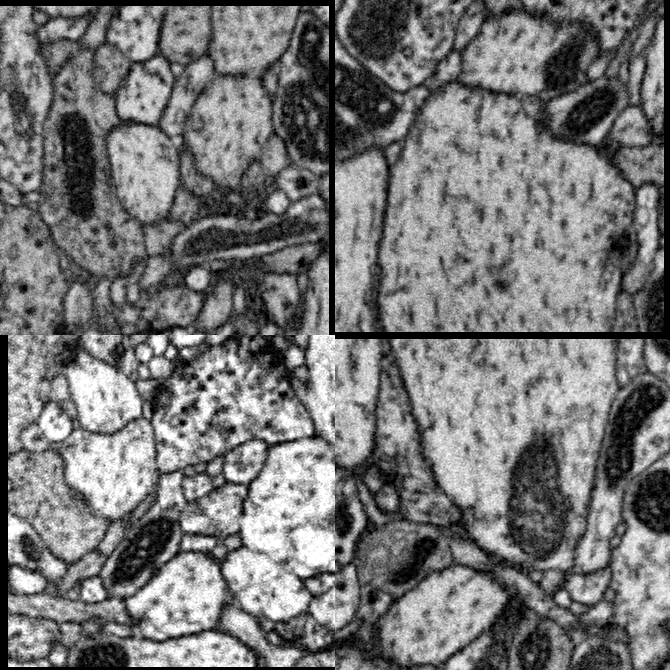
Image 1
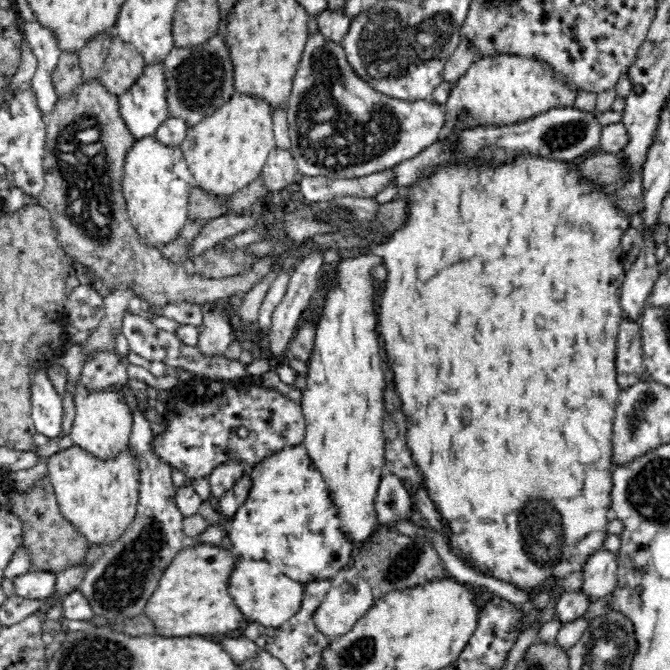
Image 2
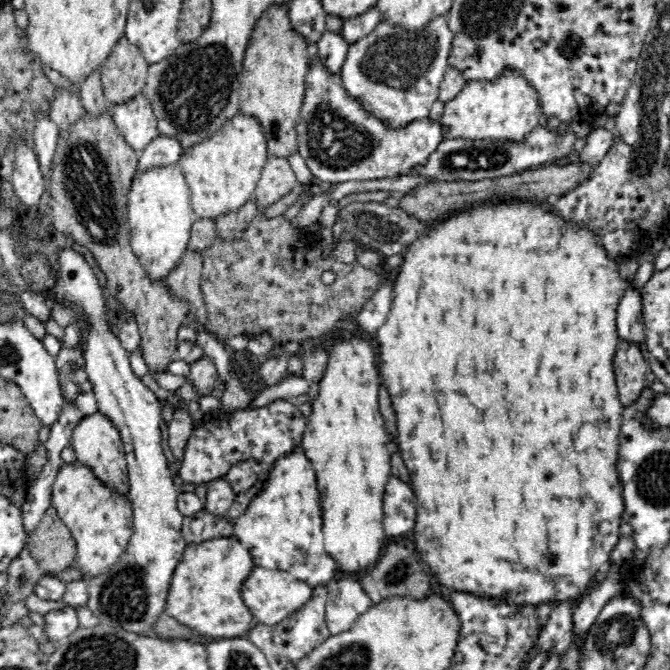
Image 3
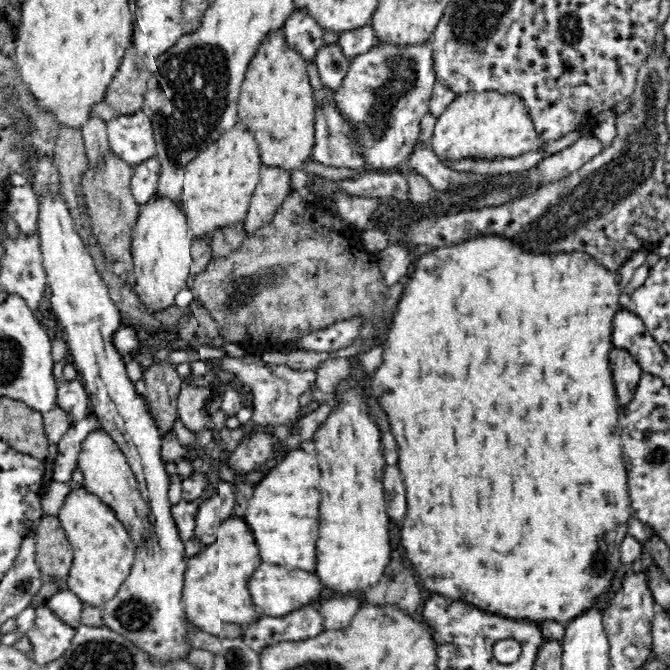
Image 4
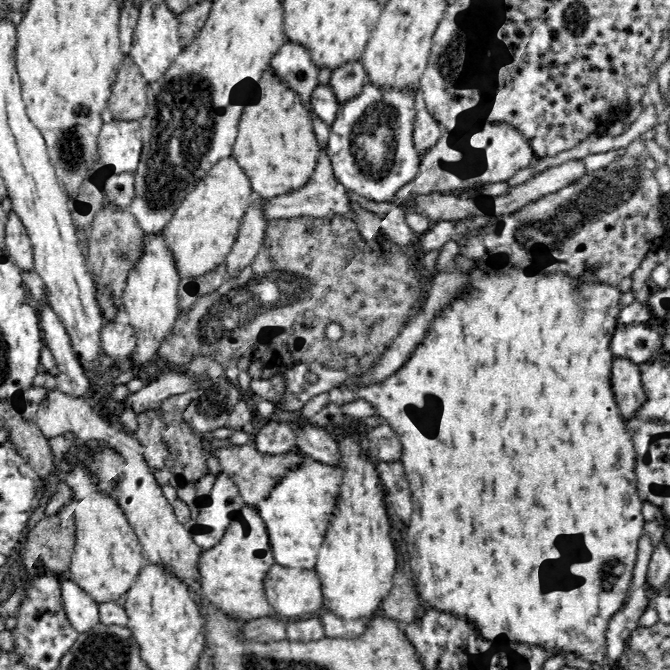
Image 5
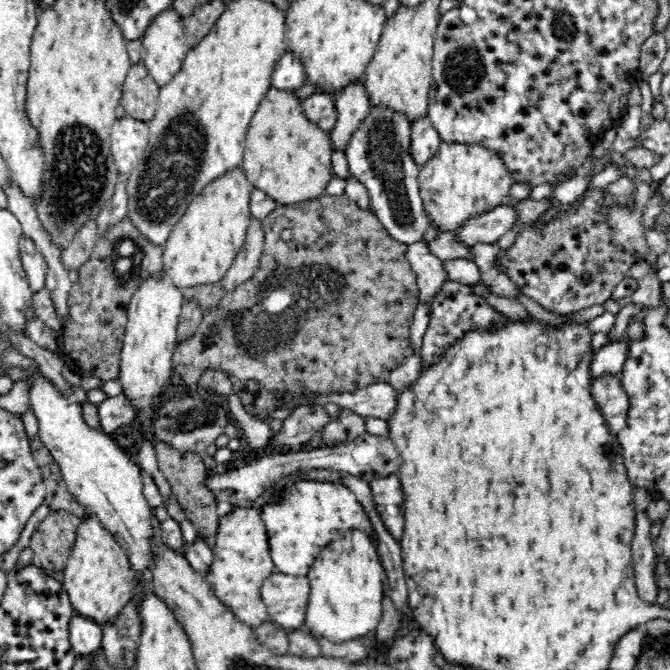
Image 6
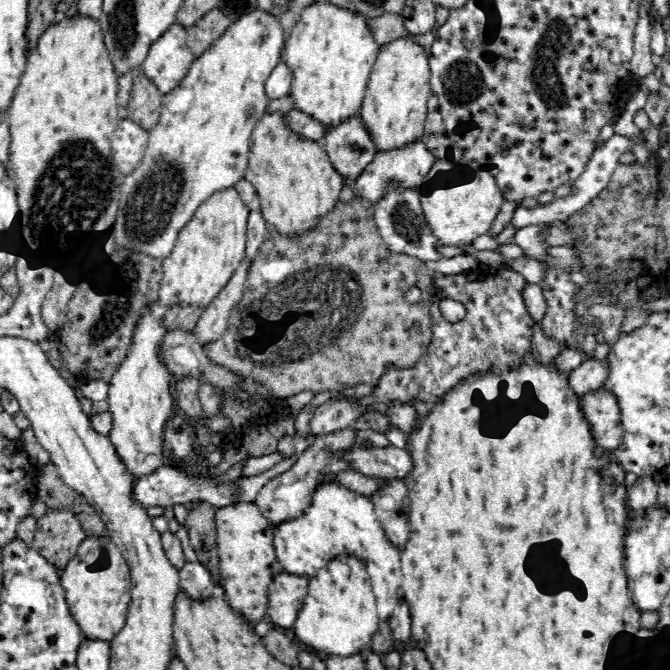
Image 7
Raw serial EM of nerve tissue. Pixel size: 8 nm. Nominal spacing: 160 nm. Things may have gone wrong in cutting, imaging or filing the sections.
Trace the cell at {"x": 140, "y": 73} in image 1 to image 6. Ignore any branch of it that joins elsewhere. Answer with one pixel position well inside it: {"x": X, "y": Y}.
{"x": 129, "y": 139}

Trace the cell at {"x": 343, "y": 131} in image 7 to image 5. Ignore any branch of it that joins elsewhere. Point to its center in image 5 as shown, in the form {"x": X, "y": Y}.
{"x": 347, "y": 79}

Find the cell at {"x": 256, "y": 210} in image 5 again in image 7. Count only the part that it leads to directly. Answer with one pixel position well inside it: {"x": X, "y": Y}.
{"x": 212, "y": 325}

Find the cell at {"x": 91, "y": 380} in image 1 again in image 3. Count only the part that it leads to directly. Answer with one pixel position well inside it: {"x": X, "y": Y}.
{"x": 98, "y": 444}

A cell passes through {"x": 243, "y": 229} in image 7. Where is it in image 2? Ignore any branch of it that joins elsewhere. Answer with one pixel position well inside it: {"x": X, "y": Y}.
{"x": 225, "y": 151}

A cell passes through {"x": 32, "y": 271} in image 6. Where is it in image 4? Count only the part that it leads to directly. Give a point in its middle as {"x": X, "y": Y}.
{"x": 22, "y": 201}

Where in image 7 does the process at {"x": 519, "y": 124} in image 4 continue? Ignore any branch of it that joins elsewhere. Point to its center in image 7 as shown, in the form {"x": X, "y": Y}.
{"x": 461, "y": 199}

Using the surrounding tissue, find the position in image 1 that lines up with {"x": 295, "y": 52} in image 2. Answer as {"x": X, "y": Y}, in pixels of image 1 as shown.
{"x": 288, "y": 58}

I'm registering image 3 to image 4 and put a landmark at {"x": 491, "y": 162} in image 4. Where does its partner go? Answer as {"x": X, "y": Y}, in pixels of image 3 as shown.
{"x": 492, "y": 169}

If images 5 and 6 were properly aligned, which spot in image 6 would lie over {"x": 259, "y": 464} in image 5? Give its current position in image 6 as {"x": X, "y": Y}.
{"x": 253, "y": 471}

